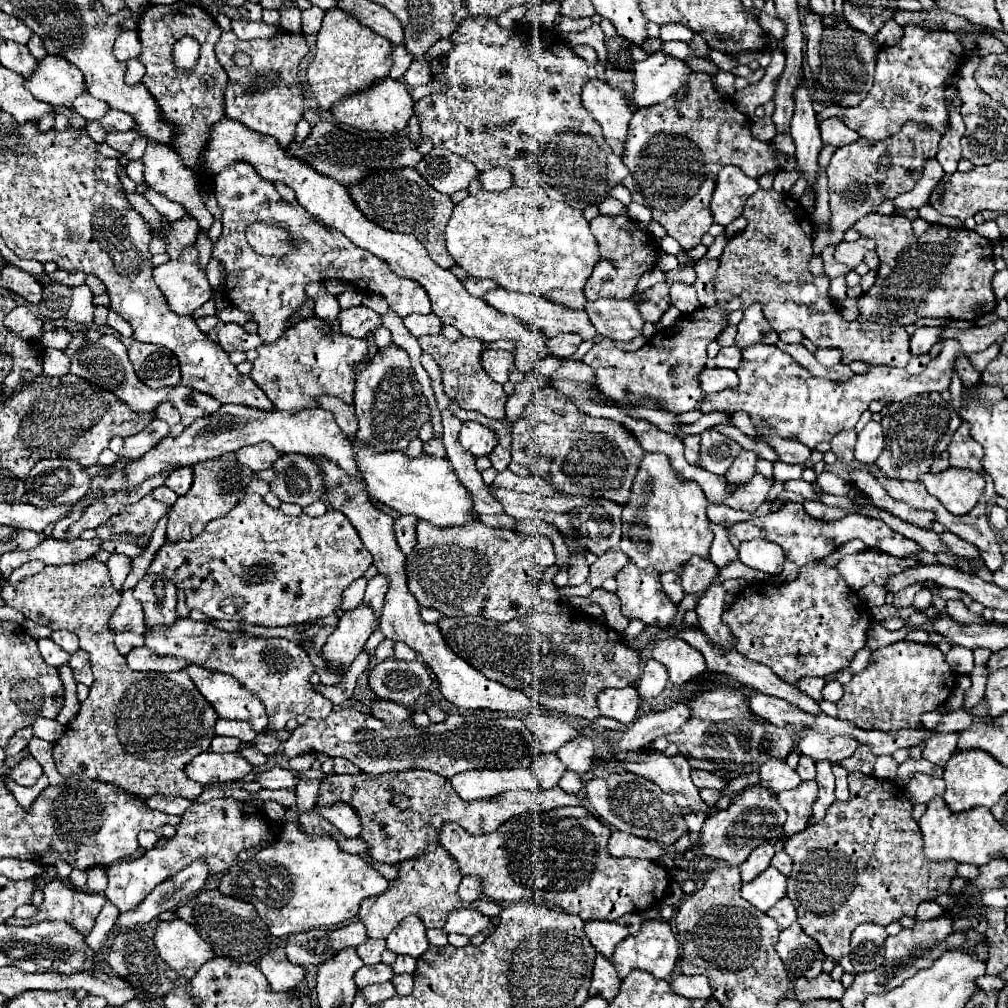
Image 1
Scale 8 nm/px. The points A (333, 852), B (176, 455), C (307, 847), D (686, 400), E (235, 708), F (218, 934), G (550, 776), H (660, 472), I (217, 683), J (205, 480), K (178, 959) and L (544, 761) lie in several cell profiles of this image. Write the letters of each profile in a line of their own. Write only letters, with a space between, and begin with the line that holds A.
A C
B
D
E I
F
G L
H
J
K

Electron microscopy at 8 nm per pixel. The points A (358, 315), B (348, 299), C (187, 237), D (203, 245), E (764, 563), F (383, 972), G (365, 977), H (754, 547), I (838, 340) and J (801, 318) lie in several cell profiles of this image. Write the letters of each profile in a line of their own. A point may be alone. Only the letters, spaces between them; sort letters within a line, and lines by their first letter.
A
B
C
D
E H
F G
I J

